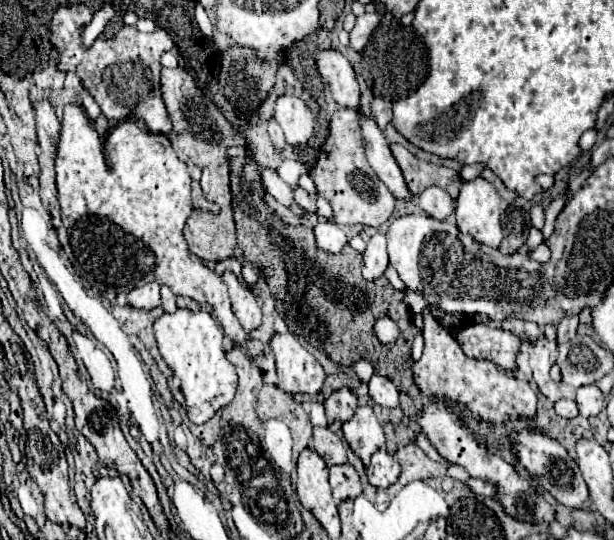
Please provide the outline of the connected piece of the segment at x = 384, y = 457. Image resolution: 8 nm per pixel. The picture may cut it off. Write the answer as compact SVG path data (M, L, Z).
M379 450L373 454L371 464L367 468L369 484L377 486L377 488L387 488L387 486L395 484L395 480L399 478L399 472L401 472L401 466L395 460L395 454Z

